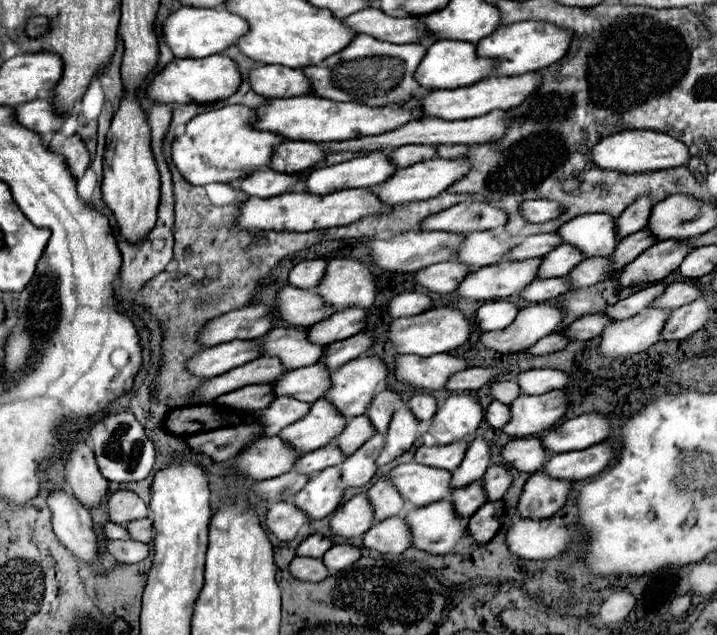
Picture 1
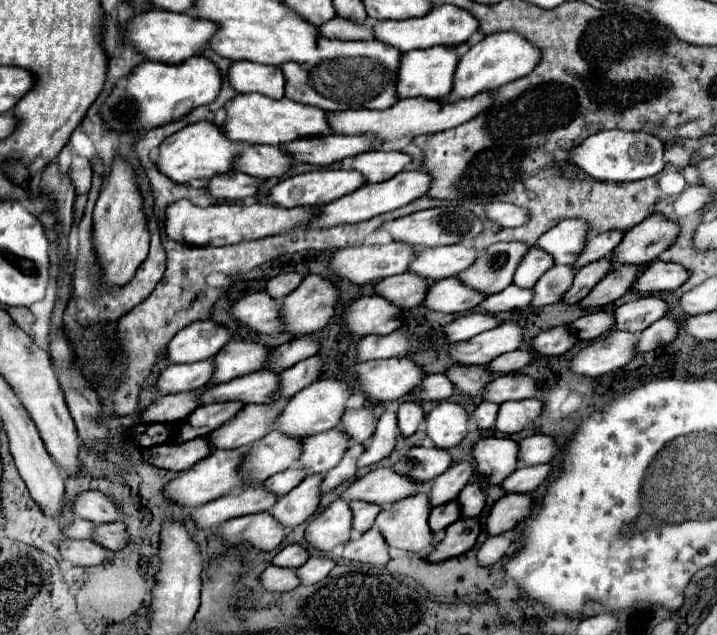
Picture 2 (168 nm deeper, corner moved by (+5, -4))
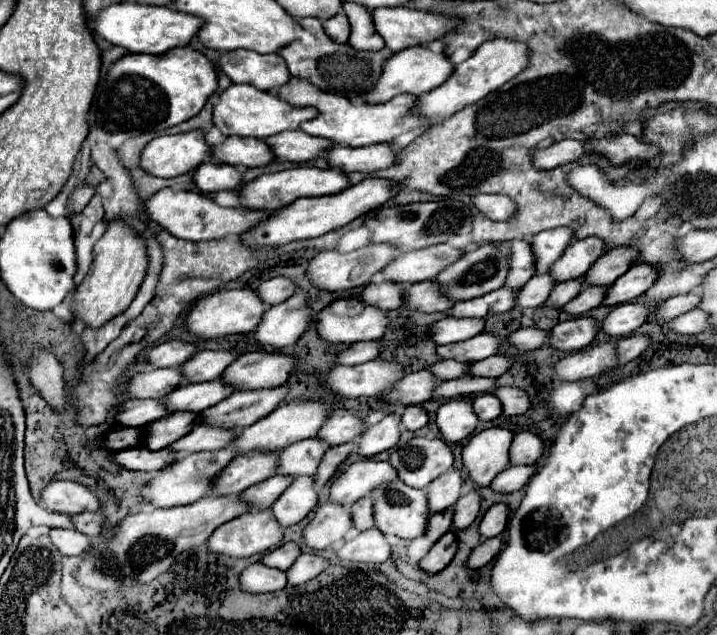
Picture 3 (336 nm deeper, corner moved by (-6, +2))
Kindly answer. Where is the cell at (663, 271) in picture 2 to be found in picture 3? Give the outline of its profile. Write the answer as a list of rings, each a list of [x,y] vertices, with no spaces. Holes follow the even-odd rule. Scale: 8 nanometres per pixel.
[[[635,264],[631,266],[623,276],[619,276],[611,288],[607,288],[607,294],[603,298],[603,306],[615,306],[615,304],[625,304],[635,298],[639,298],[651,282],[655,282],[655,268],[647,268],[645,264]]]

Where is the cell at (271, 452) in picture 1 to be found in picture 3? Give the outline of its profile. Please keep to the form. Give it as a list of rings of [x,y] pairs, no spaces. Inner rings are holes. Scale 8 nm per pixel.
[[[223,448],[223,450],[215,450],[215,452],[195,452],[195,454],[187,454],[187,456],[179,458],[179,460],[175,460],[175,462],[171,462],[169,466],[165,466],[143,488],[143,498],[153,508],[171,508],[171,506],[191,504],[191,502],[199,500],[201,496],[207,496],[209,494],[211,478],[215,478],[215,474],[219,474],[219,470],[223,466],[227,466],[227,462],[231,462],[233,456],[235,456],[235,450],[233,448]]]

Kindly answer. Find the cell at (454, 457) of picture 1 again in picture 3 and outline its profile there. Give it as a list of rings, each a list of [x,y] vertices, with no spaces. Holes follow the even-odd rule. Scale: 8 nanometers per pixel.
[[[411,438],[391,452],[389,464],[397,470],[401,482],[411,488],[425,488],[453,466],[453,452],[443,440]]]

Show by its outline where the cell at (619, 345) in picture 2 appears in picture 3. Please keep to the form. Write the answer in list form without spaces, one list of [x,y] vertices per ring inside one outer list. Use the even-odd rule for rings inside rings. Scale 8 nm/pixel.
[[[615,344],[587,346],[579,352],[571,352],[555,364],[555,378],[559,382],[575,382],[599,376],[601,372],[615,366]]]

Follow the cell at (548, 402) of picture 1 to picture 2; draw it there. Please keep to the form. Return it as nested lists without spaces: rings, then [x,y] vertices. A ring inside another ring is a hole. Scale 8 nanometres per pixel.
[[[520,400],[520,402],[504,402],[500,404],[496,430],[502,434],[516,434],[522,432],[530,422],[534,422],[542,412],[542,402],[534,400]]]

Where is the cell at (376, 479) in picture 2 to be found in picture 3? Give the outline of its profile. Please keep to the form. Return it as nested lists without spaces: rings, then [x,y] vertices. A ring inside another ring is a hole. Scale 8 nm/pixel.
[[[361,460],[349,464],[331,484],[329,500],[335,504],[351,506],[359,498],[367,496],[379,482],[397,480],[395,468],[389,462]]]

